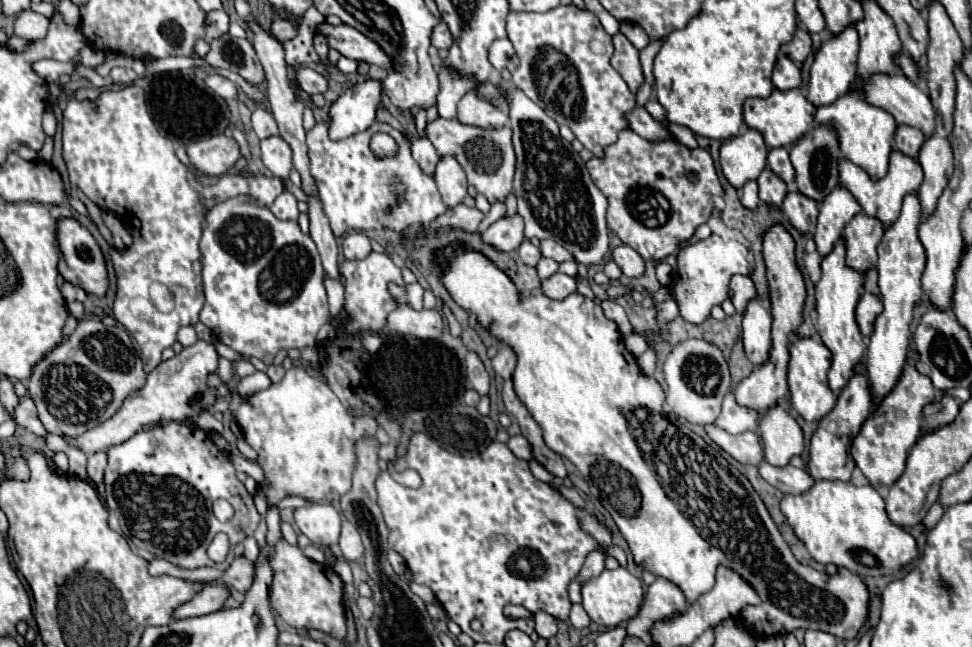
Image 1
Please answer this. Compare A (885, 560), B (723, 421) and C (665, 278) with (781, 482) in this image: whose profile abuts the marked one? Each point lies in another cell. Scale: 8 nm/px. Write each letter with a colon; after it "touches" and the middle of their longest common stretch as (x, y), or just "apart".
A: touches (800, 492)
B: apart
C: apart

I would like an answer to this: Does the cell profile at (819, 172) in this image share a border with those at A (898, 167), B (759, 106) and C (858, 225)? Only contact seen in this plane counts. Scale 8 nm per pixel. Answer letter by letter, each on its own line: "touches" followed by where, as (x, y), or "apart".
A: touches (838, 171)
B: touches (802, 137)
C: apart

